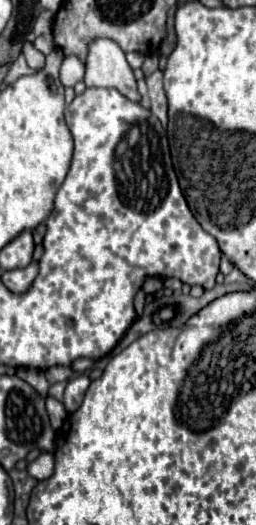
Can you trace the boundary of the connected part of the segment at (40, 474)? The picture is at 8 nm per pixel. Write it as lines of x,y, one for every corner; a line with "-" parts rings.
50,451
40,453
32,463
28,463
28,473
38,481
48,479
54,473
54,455

